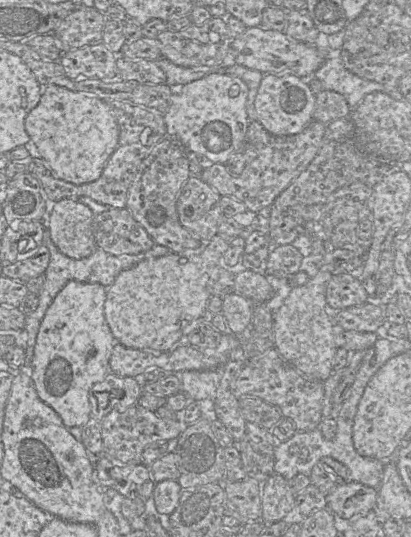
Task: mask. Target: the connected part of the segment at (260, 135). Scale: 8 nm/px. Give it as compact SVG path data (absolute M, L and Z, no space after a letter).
M256 120L248 124L246 136L243 142L245 166L238 177L232 177L224 164L214 163L204 168L200 179L210 185L221 196L230 196L242 202L249 211L258 213L266 207L271 207L276 198L302 173L318 153L325 134L326 124L319 121L311 121L301 132L288 136L275 136L267 132Z

